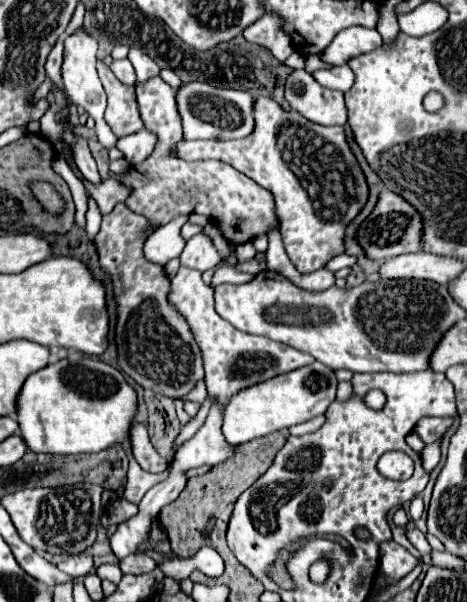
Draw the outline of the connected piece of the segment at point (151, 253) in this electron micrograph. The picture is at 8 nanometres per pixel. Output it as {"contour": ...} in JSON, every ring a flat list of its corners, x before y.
{"contour":[[182,216,182,218,174,218,172,222,160,226,144,244,146,258,160,266,164,266,172,258,178,258,186,244,186,240,180,236,180,228,186,222,188,222,188,216]]}

